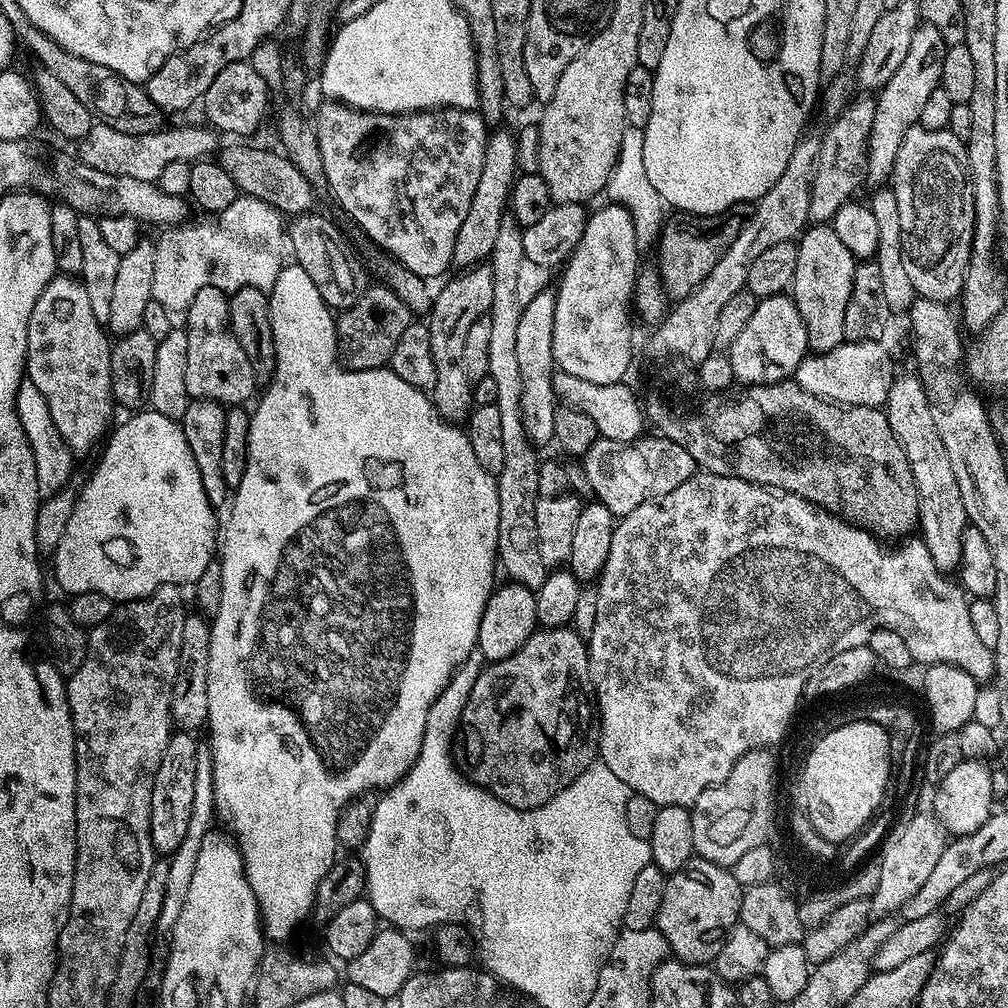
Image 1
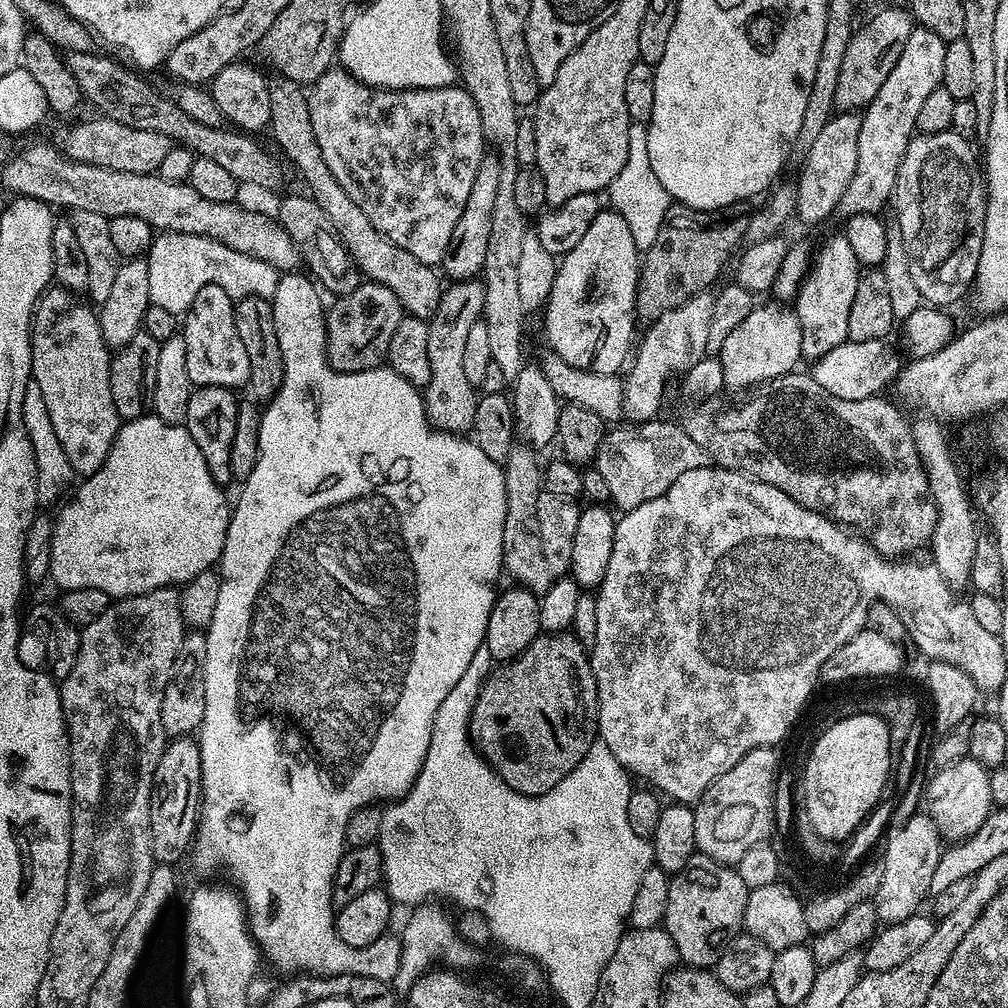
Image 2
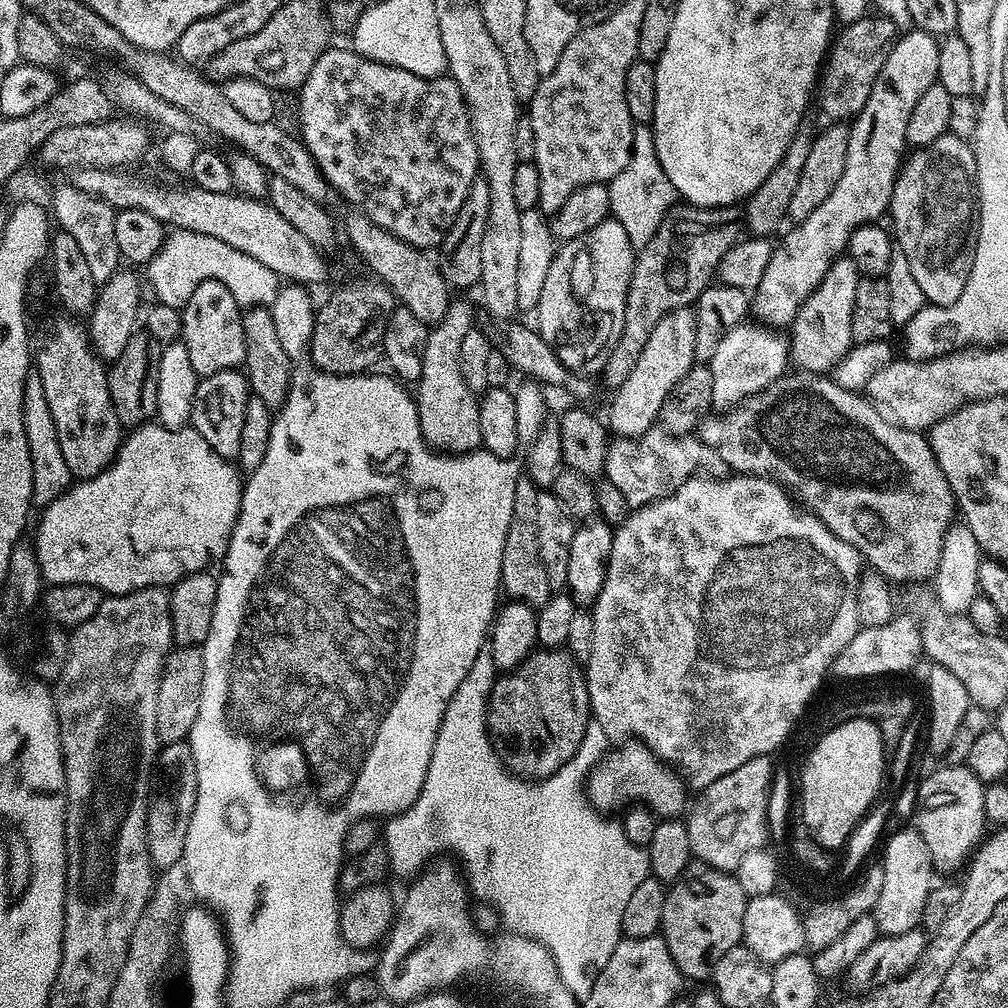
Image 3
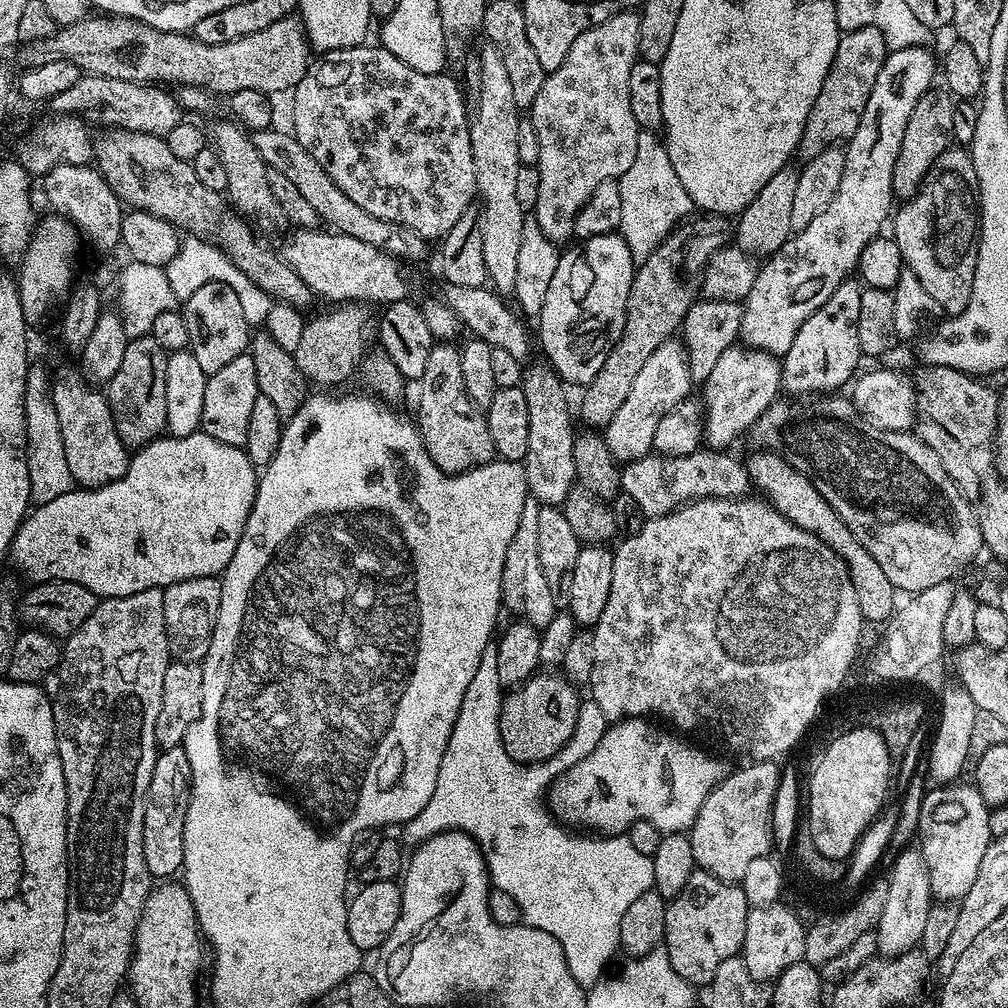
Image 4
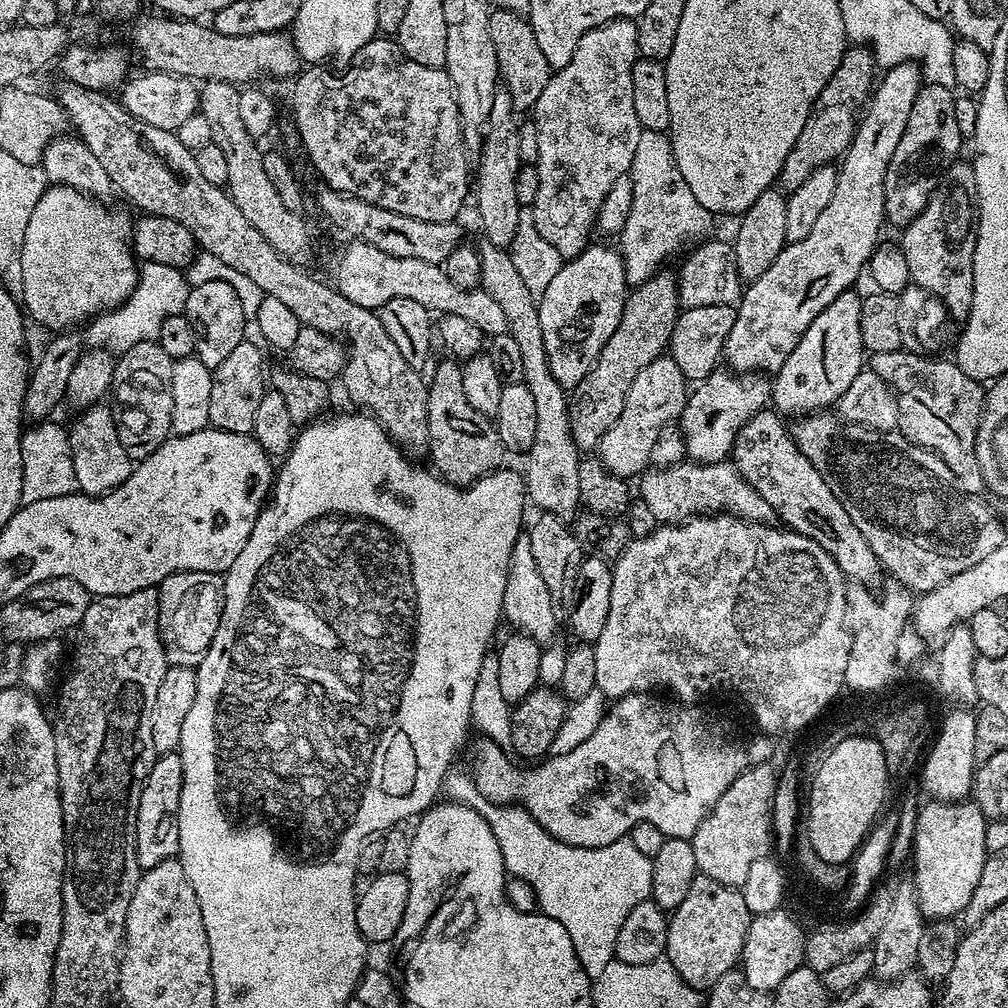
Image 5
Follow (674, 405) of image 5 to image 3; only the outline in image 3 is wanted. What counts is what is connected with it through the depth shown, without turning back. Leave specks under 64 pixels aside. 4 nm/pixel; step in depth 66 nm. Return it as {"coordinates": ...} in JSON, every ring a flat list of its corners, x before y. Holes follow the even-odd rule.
{"coordinates":[[691,307,679,308,654,328,654,334,638,356,630,378,626,378,626,382,615,391,613,396,616,397,606,415,607,427,620,438,645,436,659,421,660,411,670,393,696,363,696,314]]}

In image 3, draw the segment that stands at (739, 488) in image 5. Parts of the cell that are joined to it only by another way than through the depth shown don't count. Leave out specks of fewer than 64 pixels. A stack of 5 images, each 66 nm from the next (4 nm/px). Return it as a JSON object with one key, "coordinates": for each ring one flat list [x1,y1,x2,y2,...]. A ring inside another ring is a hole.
{"coordinates":[[654,426,645,436,636,438,616,438,609,443,606,454,606,466,604,473,607,483,618,486,619,492,625,496,630,506,643,506,652,504,655,500,661,500,667,496,670,490,675,490,697,473,713,478,724,478,729,475,730,470,722,458,710,446,706,446,698,438,670,438,669,433,663,427]]}

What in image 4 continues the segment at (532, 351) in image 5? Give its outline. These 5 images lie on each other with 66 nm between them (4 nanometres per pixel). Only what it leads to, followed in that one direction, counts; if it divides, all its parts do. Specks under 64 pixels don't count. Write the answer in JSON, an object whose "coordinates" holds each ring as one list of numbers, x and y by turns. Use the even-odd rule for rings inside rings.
{"coordinates":[[529,363,522,372,522,387,526,394,526,406,530,410,530,446,526,446,526,454,522,463,526,470,529,497,541,506,560,506,570,494,570,490,577,487,578,484,574,470,574,438,578,428,577,425,572,425,574,412,573,409,572,412,568,409,568,396,564,393,566,391,564,381,556,375,556,371,551,368,551,365,539,363]]}

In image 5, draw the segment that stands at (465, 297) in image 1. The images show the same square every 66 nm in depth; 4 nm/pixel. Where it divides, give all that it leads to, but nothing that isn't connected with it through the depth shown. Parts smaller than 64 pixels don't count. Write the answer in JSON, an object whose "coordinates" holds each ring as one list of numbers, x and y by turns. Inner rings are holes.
{"coordinates":[[444,358,433,370,432,380,430,376,427,455,432,456,431,467,440,479,457,486,473,484,505,463,506,449,502,438,498,438,495,423,478,414,478,410,470,406,466,394,462,394,462,367,452,358]]}

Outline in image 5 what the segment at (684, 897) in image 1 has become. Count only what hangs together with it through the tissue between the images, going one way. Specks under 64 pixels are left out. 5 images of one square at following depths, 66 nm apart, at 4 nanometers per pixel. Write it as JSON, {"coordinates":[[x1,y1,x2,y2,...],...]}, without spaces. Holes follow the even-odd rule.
{"coordinates":[[697,874,694,882,690,882,690,890,686,890,686,898,682,898,680,905,671,909,668,916,666,958,689,986,697,990,710,989,714,982,718,982,718,978,722,978,722,974,733,971,741,963,752,917,752,912,746,906,744,893,739,887,714,882,714,878]]}

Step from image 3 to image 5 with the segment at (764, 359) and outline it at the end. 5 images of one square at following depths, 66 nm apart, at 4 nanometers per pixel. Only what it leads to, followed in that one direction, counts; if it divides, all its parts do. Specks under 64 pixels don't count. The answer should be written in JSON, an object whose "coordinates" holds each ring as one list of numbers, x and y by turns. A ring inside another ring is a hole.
{"coordinates":[[731,370,710,373,691,389,688,401,684,404,684,413,678,421,678,431,684,438,687,459,698,464,725,463,731,457,737,432,749,418,765,411,769,404,770,384,767,379,745,379]]}

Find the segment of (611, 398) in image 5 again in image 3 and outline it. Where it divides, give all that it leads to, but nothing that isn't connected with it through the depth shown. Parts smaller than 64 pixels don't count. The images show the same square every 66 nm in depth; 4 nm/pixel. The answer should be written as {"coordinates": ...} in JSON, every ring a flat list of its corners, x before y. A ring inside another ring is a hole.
{"coordinates":[[677,206,661,222,654,238,650,238,648,247,639,249,636,264,632,267,622,334,616,349,604,364,602,373,606,387,617,390,626,382,626,378,630,378,630,372,634,370,634,364,638,362,638,356,642,354,646,342,650,342,654,328,668,314,679,308,695,305,713,283,726,250,730,250,741,239,740,228,742,232,742,212,736,206]]}

